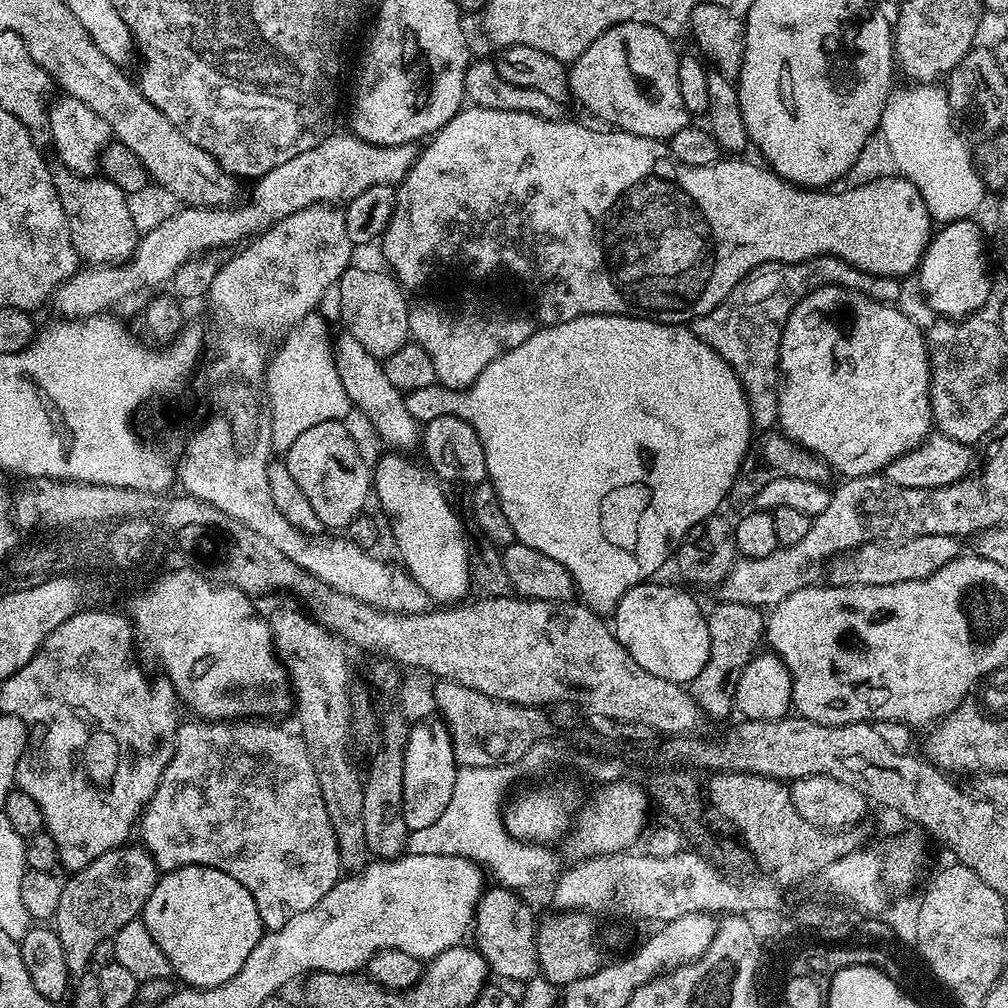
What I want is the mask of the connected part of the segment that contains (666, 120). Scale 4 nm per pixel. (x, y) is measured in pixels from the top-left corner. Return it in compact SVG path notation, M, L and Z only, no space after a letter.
M642 22L615 24L613 28L606 30L598 38L594 38L594 42L590 42L590 46L586 46L586 50L577 60L571 61L568 68L568 91L571 99L574 98L582 107L589 108L598 119L605 120L608 123L605 125L611 126L613 129L629 132L642 138L650 138L661 142L667 141L669 136L678 134L678 130L682 130L690 123L690 113L686 110L686 102L682 102L682 94L678 91L678 66L680 65L681 53L676 52L676 48L672 44L675 44L673 37L662 34L662 30L658 30L649 24L643 24Z

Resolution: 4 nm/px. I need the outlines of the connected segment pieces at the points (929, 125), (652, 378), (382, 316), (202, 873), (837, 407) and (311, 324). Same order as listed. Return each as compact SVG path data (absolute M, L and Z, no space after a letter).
M913 83L908 87L910 88L897 87L891 93L878 129L879 135L881 137L884 135L884 144L888 147L893 162L896 163L895 171L910 182L914 182L914 186L918 186L928 207L928 213L932 215L937 225L943 226L956 220L975 217L977 215L975 212L979 210L980 203L984 200L986 185L976 171L976 162L972 158L969 141L962 135L954 119L954 113L948 104L947 91L943 87L936 88L938 86L935 83Z
M579 316L570 322L537 327L533 331L532 336L526 338L526 342L522 342L522 346L514 346L509 352L503 352L501 356L494 358L494 362L490 362L490 366L486 366L486 370L482 370L482 374L478 374L478 378L474 378L474 382L468 388L463 390L458 388L443 388L441 384L435 383L430 386L422 386L422 390L414 390L407 393L404 400L406 409L410 410L410 414L419 422L427 422L439 416L457 416L462 418L462 422L470 422L470 426L474 426L474 430L482 442L482 450L486 454L488 480L498 494L498 502L502 502L502 510L505 512L510 526L514 526L514 534L517 541L526 546L534 546L534 550L542 550L542 554L547 554L548 557L554 558L554 562L562 562L562 566L566 566L566 570L570 570L572 579L576 582L576 591L579 599L587 604L589 608L593 608L598 615L605 618L611 617L615 613L618 602L626 594L626 590L630 590L635 584L651 581L655 577L652 575L667 560L669 563L673 559L674 545L683 540L684 536L694 525L702 522L708 516L717 515L721 511L720 503L724 499L726 501L729 499L732 484L735 482L738 470L742 466L744 455L747 454L749 448L754 443L754 429L752 427L752 415L750 414L748 399L744 393L742 382L738 382L738 374L734 374L732 367L717 352L710 350L710 346L706 346L706 342L699 340L691 327L678 324L659 324L657 320L645 320L638 316Z
M349 266L338 281L343 331L353 335L363 349L376 357L394 354L394 350L402 350L402 346L410 340L410 303L404 297L407 296L405 289L387 271L375 272L372 268L356 267Z
M193 864L165 871L159 877L154 892L145 903L142 919L154 942L162 946L162 954L166 954L173 973L181 981L184 979L185 985L194 988L213 988L230 982L230 978L242 970L242 962L246 962L250 950L258 946L266 931L258 906L254 906L254 898L250 898L250 890L246 890L238 878L230 878L230 874L222 874L222 870Z
M822 286L798 306L790 314L786 326L782 330L782 342L780 343L780 362L778 365L782 375L778 380L780 397L778 398L778 428L785 436L788 436L795 444L801 444L806 450L810 450L815 456L825 460L833 473L841 477L875 476L883 473L894 458L906 454L911 448L916 448L930 435L934 428L932 418L932 365L928 359L928 341L922 328L919 328L904 312L899 312L896 304L883 304L858 290L850 290L842 286Z
M309 314L288 329L264 371L264 395L268 397L268 413L272 419L272 451L276 454L286 454L298 434L310 430L310 426L343 421L350 411L346 389L335 368L328 328L323 318L316 315Z

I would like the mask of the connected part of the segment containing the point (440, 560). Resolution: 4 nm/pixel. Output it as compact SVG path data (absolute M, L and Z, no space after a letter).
M388 450L384 453L385 456L374 464L371 487L374 489L374 500L380 503L381 510L388 515L388 524L392 527L392 540L400 551L399 563L414 578L414 582L418 582L418 586L426 590L431 601L444 604L463 601L467 597L464 595L472 588L472 576L468 573L466 558L468 543L464 537L461 513L458 514L452 509L451 502L444 497L445 485L431 468L425 466L419 459L411 460L412 456L403 451Z

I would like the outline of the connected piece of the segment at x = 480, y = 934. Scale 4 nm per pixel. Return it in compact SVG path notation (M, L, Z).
M492 886L485 889L473 916L472 936L478 952L486 958L489 969L508 980L524 984L539 975L536 930L538 922L531 908L513 889Z

